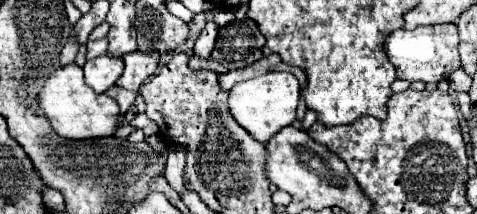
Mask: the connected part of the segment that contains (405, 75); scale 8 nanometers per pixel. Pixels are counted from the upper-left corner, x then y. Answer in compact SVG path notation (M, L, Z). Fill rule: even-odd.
M434 24L434 26L420 26L414 30L394 30L386 38L386 54L396 68L400 80L422 80L422 82L442 82L460 68L460 54L458 54L458 28L456 24Z

